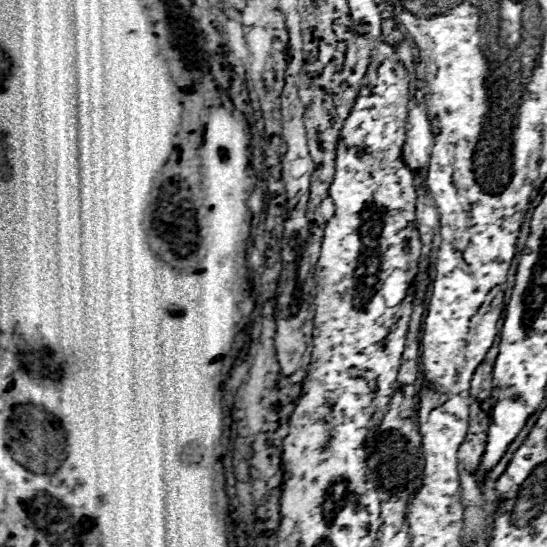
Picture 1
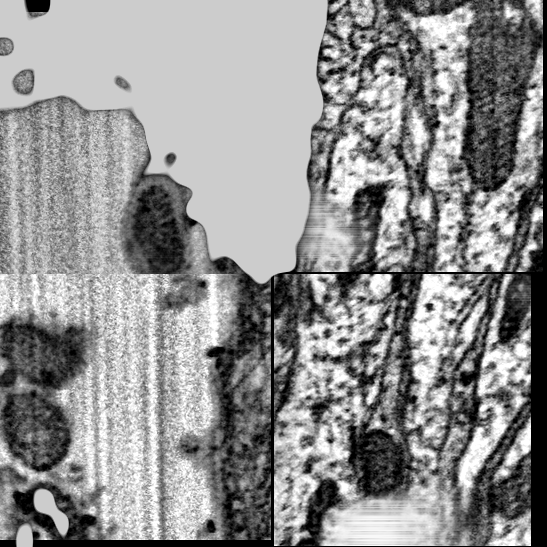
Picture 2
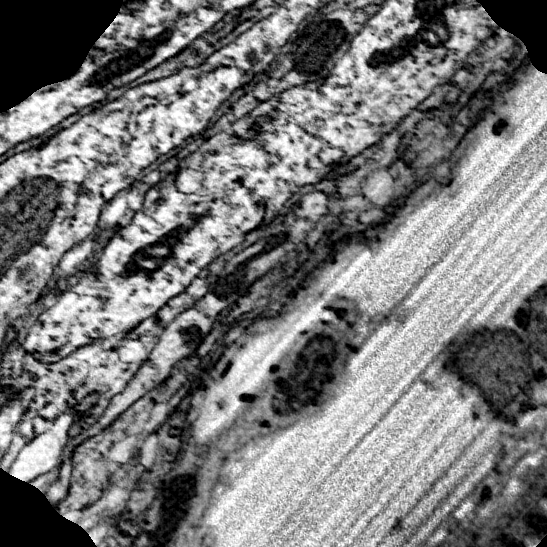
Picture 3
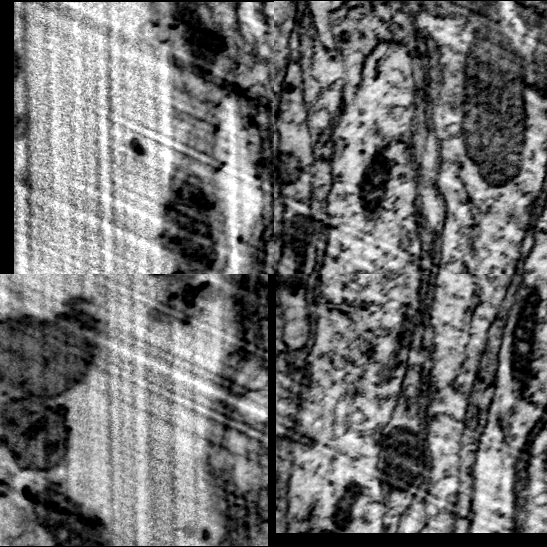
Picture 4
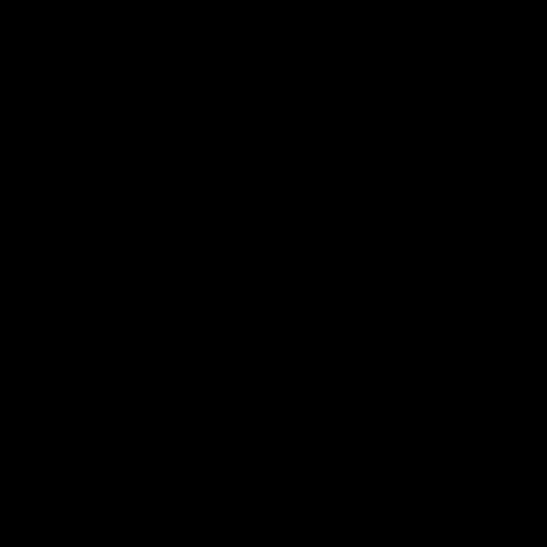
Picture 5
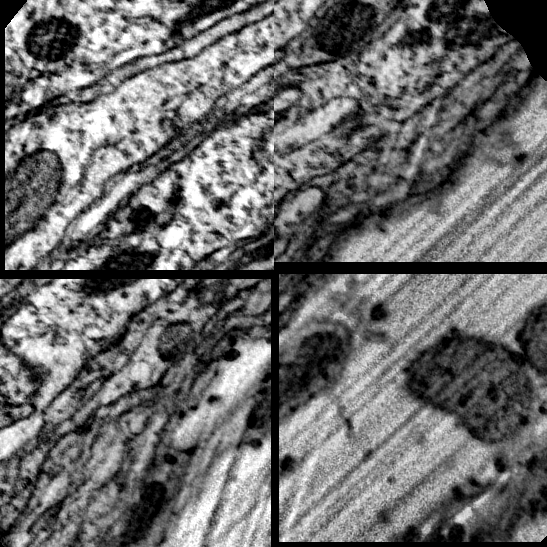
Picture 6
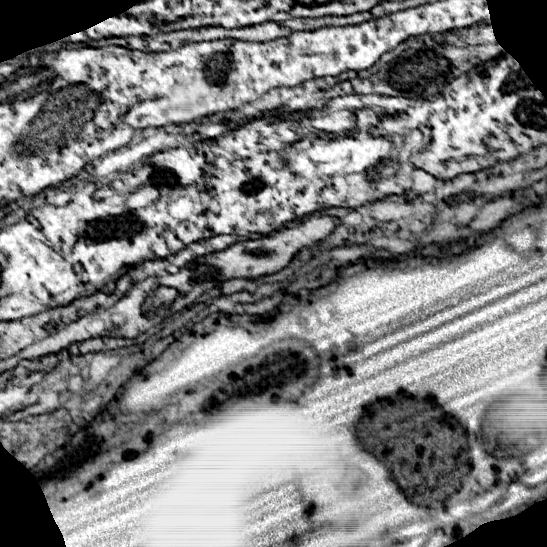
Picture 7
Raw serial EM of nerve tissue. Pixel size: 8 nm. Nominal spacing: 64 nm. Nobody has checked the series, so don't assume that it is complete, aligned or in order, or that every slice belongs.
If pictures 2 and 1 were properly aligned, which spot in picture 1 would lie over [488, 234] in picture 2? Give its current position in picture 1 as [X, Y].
[493, 236]

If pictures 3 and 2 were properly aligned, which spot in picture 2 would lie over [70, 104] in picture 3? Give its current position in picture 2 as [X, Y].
[533, 253]

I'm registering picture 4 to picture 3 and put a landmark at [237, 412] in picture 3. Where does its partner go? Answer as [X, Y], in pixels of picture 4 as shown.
[218, 150]

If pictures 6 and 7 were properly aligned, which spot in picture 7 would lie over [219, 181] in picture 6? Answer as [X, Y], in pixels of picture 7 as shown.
[246, 171]

